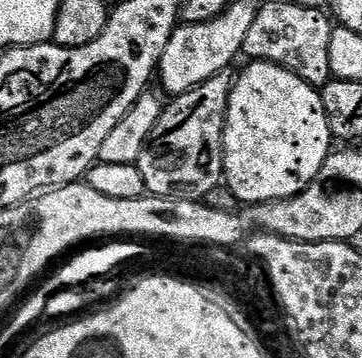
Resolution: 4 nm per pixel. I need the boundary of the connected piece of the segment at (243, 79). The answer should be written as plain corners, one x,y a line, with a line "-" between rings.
249,61
244,65
246,67
242,69
241,76
238,74
234,78
227,105
223,133
223,183
229,187
241,205
290,199
303,193
303,189
307,189
307,185
315,181
319,169
323,169
323,161
327,161
335,143
327,125
327,113
323,109
320,90
274,63

